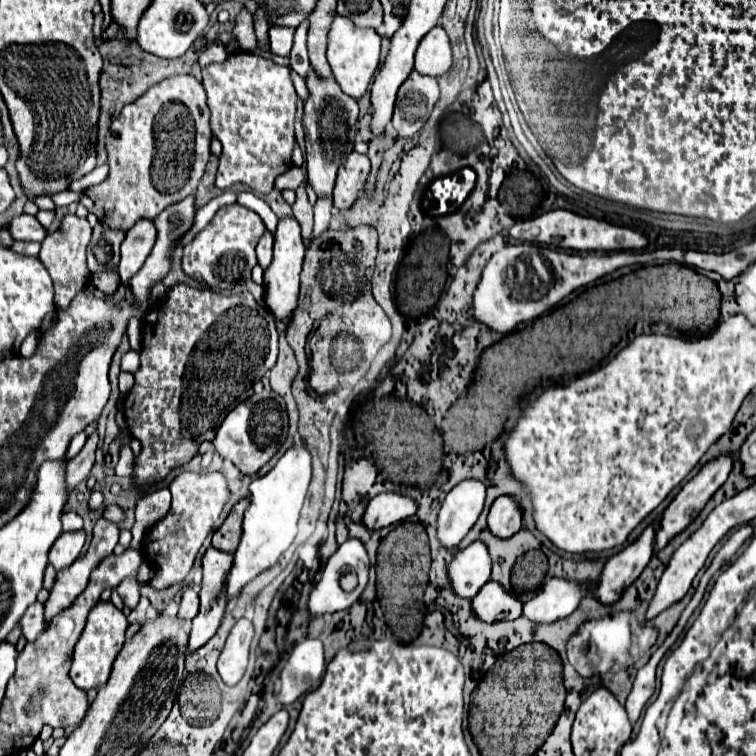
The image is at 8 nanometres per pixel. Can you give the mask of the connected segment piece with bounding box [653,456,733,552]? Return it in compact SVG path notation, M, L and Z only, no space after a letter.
M721 456L721 458L715 458L711 460L707 466L701 468L701 472L681 488L681 492L673 498L673 502L665 508L665 512L661 514L661 520L659 520L659 528L655 532L655 546L653 550L663 550L667 546L667 542L671 538L675 538L677 534L681 534L699 514L701 510L705 508L705 504L709 502L709 498L723 486L723 482L727 480L729 472L731 472L731 466L733 466L733 458L727 458L727 456Z

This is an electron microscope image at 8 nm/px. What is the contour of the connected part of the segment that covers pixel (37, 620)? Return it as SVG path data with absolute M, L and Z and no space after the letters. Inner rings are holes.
M35 602L33 606L29 606L29 610L23 614L19 626L21 626L23 638L27 642L33 642L45 628L45 624L43 624L43 604Z

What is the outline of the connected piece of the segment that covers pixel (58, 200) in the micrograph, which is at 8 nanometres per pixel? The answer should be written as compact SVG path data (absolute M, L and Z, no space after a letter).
M67 190L67 192L55 194L55 196L53 196L53 202L55 202L55 206L67 206L67 204L71 204L71 202L79 202L79 198L81 198L81 194Z

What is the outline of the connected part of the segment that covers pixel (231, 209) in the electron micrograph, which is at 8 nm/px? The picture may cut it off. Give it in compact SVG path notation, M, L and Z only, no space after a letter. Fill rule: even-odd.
M239 204L223 206L217 210L215 218L201 232L197 232L189 244L185 244L181 258L183 272L211 288L235 290L251 280L251 268L257 264L255 246L263 232L265 224L253 210Z

